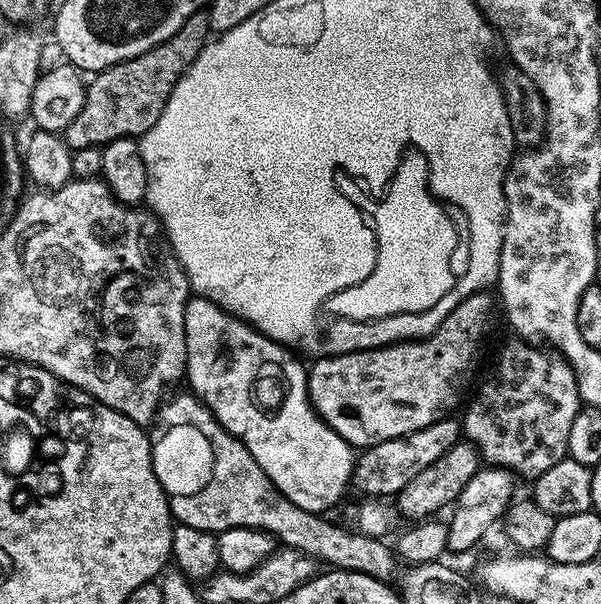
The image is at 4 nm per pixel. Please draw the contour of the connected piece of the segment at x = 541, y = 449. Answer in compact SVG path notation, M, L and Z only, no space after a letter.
M512 338L509 344L502 345L492 373L481 382L476 397L469 402L468 409L462 415L463 439L474 445L481 461L494 468L504 468L517 477L541 476L550 470L550 466L558 466L558 462L565 460L568 456L570 426L574 426L574 418L582 407L576 375L568 361L559 354L543 350L548 351L533 346L523 338Z

